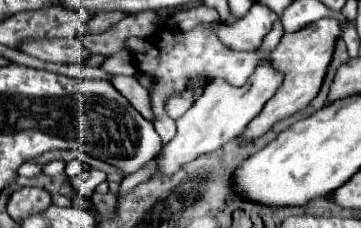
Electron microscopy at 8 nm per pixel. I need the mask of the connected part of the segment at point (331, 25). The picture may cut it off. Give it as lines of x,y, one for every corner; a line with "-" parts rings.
323,17
307,27
303,27
301,31
295,33
285,33
281,43
275,47
275,51
271,53
271,63
285,73
283,85
277,89
277,93
265,103
263,111
247,125
245,129
245,139
253,141
257,137
261,137
263,133
267,133
277,121
283,121
287,117
291,117
293,113
305,109
319,93
323,79
327,75
327,67
333,59
333,51
335,51
335,41
341,37
341,21
333,19
333,17

